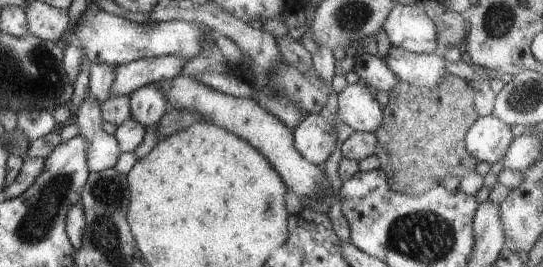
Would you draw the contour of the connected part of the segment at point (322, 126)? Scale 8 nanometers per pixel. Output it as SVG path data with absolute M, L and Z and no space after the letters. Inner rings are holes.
M325 107L319 114L305 115L301 122L292 128L295 148L310 163L323 166L327 158L331 156L337 148L337 123L342 122L338 112L330 112Z

